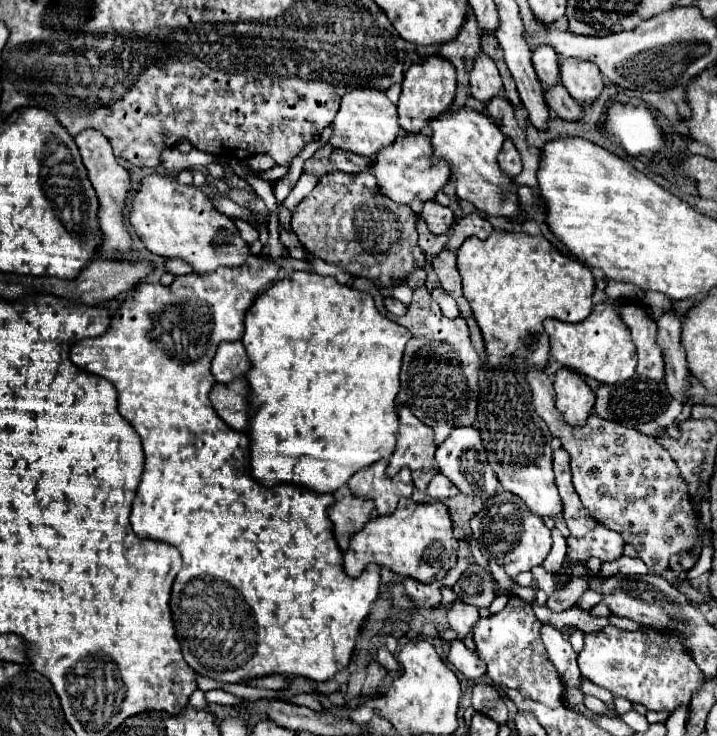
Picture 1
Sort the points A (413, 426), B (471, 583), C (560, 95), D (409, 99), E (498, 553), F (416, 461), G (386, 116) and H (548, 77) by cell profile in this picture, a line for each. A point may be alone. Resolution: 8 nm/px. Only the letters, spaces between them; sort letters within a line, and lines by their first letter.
A F
B
C
D
E
G
H

